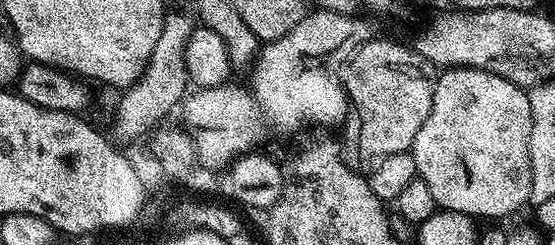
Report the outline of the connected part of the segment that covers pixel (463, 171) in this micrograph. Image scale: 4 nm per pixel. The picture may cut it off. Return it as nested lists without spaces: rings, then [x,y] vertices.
[[[452,69],[437,74],[432,95],[432,111],[424,127],[416,131],[412,152],[418,177],[428,183],[439,209],[460,211],[475,219],[506,217],[530,201],[530,136],[532,107],[530,94],[500,75],[479,69]]]

